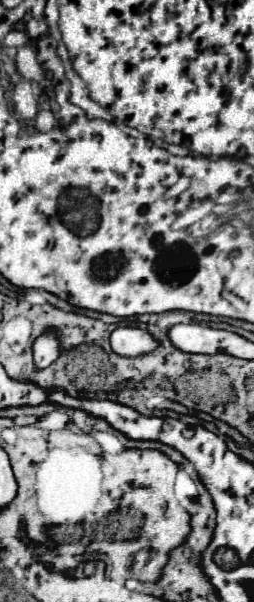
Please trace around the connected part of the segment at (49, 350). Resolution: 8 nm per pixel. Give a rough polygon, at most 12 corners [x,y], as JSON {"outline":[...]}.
{"outline":[[44,331],[32,345],[37,369],[60,355],[56,331]]}

